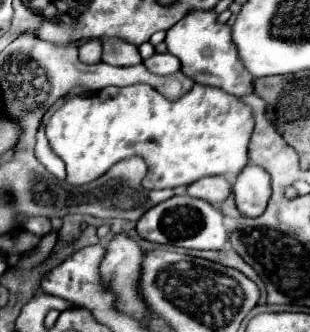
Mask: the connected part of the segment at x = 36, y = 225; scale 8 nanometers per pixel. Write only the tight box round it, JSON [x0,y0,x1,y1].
[20,218,50,236]

